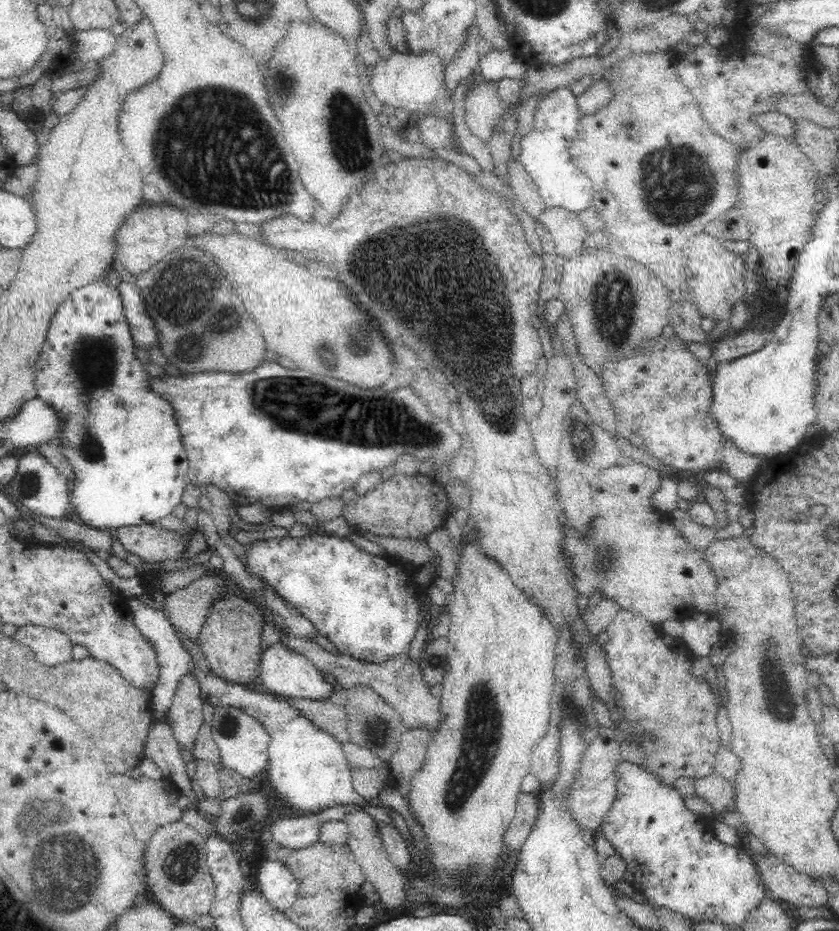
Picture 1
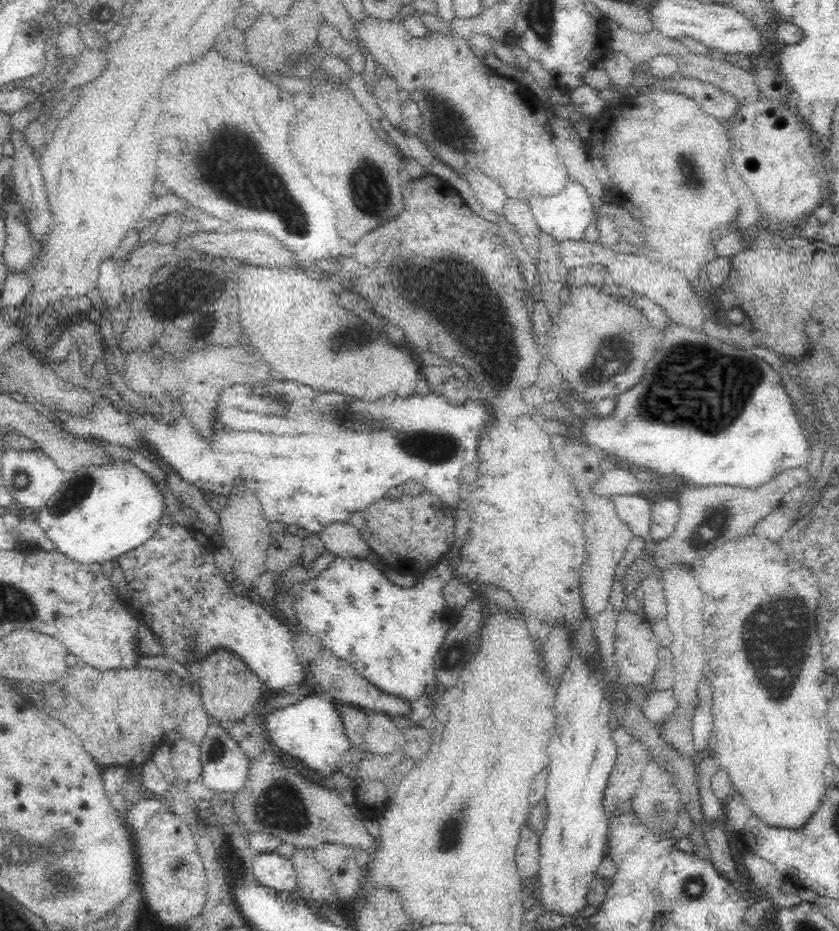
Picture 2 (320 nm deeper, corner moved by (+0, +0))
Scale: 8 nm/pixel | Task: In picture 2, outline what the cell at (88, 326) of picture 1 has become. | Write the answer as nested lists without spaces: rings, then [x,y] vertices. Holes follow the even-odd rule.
[[[115,460],[105,467],[80,467],[67,479],[44,506],[32,514],[32,517],[48,539],[54,543],[54,550],[76,563],[92,564],[114,562],[120,555],[144,544],[158,529],[160,518],[165,512],[162,493],[152,485],[152,479],[131,463]]]

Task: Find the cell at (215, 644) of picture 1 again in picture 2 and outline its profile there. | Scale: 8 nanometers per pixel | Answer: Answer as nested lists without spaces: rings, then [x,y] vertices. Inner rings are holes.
[[[214,651],[203,658],[200,668],[198,683],[201,702],[209,721],[218,722],[226,728],[228,723],[243,721],[250,712],[257,709],[256,701],[260,698],[262,682],[234,653]]]

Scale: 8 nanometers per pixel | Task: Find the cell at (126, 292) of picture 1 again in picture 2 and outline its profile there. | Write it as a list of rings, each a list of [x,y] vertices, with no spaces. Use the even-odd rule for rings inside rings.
[[[106,258],[99,264],[96,282],[95,289],[102,293],[101,300],[104,304],[108,304],[111,310],[118,307],[122,302],[122,280],[119,265],[113,258]]]

